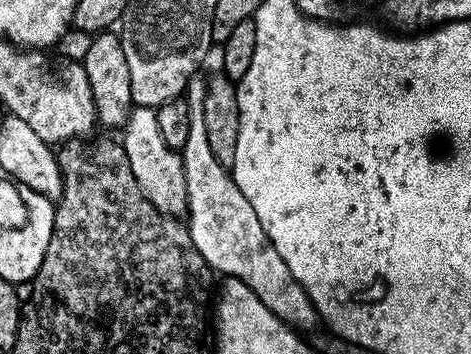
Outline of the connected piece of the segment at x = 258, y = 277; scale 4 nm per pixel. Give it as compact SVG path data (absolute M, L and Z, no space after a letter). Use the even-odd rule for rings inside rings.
M194 79L182 94L190 111L190 135L180 153L186 171L188 234L194 239L194 247L198 247L198 255L206 259L213 274L246 283L246 287L250 287L250 291L254 291L254 295L258 295L258 299L262 299L262 303L266 303L278 319L293 328L302 331L312 329L316 321L318 325L318 314L310 295L306 295L302 283L290 275L286 259L282 259L282 255L278 255L278 247L270 243L270 235L266 235L254 207L250 207L246 195L238 191L238 183L234 183L229 166L218 163L218 159L214 159L214 151L210 151L204 122L207 86L207 80Z

